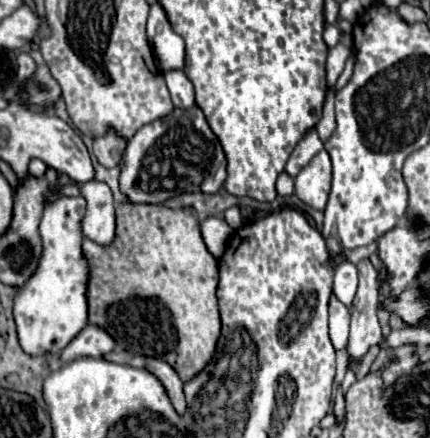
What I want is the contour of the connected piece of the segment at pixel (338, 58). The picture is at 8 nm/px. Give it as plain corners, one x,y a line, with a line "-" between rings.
340,19
338,27
344,29
344,35
336,47
328,50
326,60
326,79
329,81
329,86
332,87
335,86
338,77
340,77
346,59
352,55
352,25
348,21

